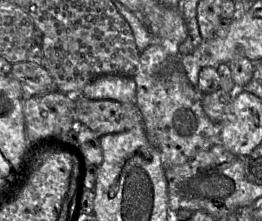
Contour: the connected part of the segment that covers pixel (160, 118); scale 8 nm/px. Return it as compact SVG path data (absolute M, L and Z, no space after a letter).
M164 40L160 45L152 44L140 53L138 67L133 75L136 83L136 105L140 109L146 136L159 150L164 168L182 165L197 153L210 149L218 142L218 125L204 112L202 93L189 81L179 64L179 45Z

